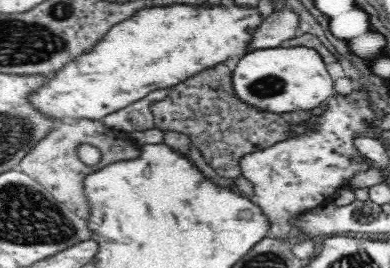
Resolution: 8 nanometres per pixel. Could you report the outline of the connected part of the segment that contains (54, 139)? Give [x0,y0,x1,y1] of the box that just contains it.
[17,119,139,219]

